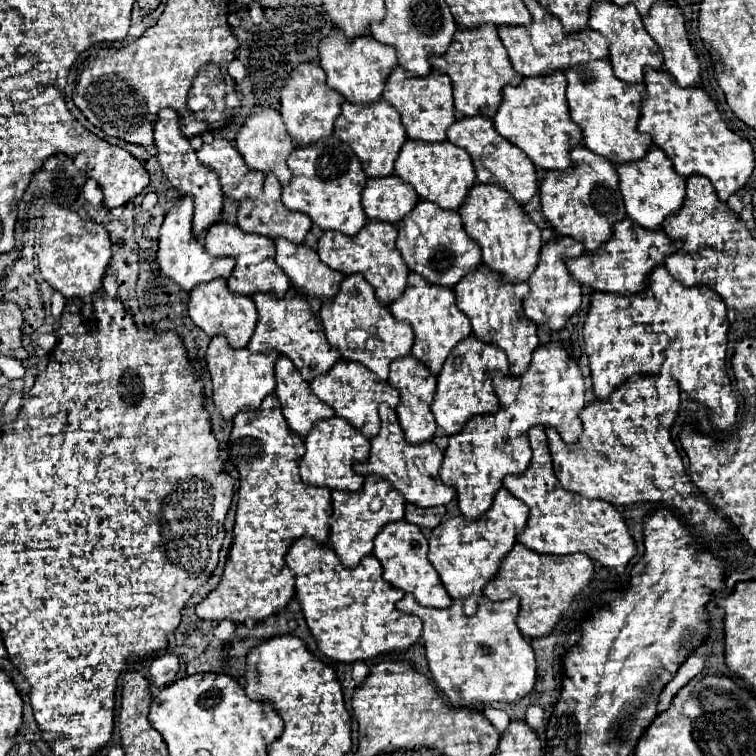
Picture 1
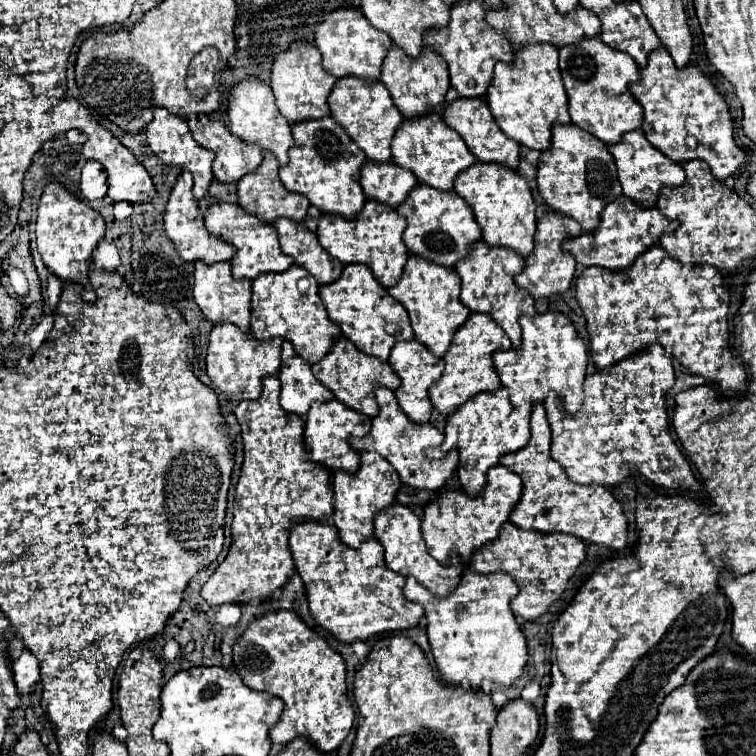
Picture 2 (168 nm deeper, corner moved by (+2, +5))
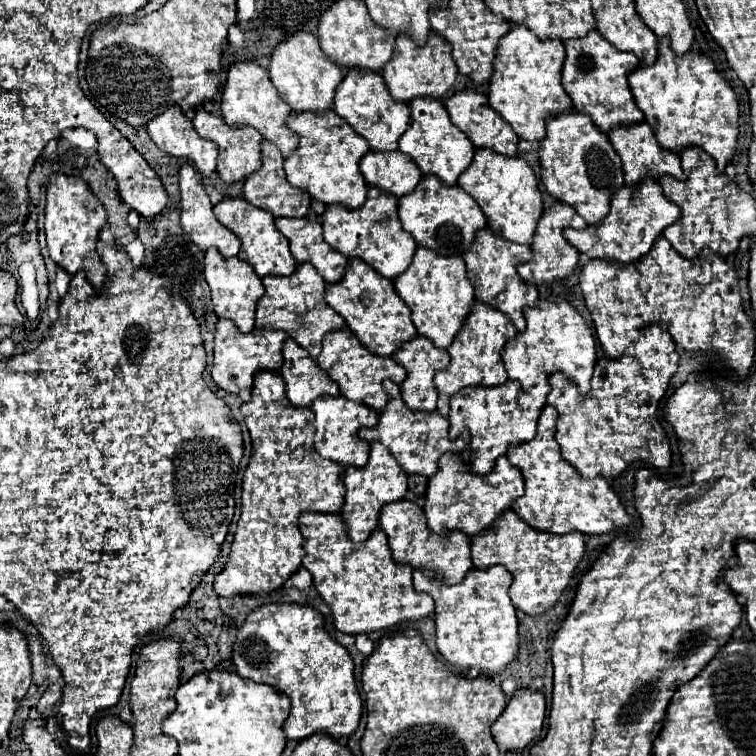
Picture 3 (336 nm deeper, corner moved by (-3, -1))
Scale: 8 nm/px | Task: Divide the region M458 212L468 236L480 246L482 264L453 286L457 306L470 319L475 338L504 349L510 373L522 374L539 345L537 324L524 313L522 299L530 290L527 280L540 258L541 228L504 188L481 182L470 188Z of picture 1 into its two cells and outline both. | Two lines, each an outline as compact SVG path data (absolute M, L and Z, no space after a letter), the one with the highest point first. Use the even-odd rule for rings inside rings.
M476 182L470 188L467 198L460 205L458 212L468 236L478 242L480 246L483 265L486 265L488 269L497 271L507 282L525 282L530 278L536 270L536 265L538 265L543 243L540 234L541 228L530 219L530 215L527 214L522 203L515 201L515 198L501 186Z
M481 264L475 271L464 275L453 286L458 308L470 319L475 338L504 349L510 365L510 373L525 372L531 362L532 353L539 345L537 324L524 313L522 299L527 296L528 282L507 282L497 271Z

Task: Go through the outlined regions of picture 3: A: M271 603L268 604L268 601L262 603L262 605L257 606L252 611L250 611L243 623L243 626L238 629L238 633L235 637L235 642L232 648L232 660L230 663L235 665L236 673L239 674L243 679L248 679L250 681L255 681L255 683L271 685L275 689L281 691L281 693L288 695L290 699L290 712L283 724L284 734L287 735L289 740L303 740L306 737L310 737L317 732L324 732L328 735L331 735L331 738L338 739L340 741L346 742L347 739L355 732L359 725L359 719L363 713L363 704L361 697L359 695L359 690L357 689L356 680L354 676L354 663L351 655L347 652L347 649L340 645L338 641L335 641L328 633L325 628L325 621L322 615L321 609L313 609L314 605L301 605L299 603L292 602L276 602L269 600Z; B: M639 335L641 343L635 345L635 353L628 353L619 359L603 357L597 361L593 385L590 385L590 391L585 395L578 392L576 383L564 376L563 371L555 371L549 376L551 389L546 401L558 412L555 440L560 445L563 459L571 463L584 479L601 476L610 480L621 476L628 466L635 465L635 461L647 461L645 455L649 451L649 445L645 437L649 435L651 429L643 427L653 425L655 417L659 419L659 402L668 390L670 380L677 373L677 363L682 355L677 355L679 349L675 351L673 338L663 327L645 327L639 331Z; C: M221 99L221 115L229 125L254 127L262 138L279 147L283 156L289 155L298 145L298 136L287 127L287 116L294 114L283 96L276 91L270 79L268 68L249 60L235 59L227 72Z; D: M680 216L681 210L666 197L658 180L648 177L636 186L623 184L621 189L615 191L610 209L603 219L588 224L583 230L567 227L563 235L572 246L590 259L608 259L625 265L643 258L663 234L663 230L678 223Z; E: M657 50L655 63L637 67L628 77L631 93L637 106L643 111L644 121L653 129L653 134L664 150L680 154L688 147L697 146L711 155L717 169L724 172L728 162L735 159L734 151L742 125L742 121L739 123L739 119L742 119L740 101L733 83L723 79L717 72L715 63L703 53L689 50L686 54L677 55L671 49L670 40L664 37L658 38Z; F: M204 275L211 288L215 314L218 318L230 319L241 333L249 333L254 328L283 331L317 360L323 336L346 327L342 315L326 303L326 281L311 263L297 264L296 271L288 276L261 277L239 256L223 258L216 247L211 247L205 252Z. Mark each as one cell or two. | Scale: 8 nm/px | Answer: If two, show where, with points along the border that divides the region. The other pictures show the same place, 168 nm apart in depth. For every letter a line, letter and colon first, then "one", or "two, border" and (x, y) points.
A: one
B: one
C: one
D: one
E: one
F: two, border (262, 277), (261, 281), (264, 286), (264, 292), (255, 305), (254, 327)

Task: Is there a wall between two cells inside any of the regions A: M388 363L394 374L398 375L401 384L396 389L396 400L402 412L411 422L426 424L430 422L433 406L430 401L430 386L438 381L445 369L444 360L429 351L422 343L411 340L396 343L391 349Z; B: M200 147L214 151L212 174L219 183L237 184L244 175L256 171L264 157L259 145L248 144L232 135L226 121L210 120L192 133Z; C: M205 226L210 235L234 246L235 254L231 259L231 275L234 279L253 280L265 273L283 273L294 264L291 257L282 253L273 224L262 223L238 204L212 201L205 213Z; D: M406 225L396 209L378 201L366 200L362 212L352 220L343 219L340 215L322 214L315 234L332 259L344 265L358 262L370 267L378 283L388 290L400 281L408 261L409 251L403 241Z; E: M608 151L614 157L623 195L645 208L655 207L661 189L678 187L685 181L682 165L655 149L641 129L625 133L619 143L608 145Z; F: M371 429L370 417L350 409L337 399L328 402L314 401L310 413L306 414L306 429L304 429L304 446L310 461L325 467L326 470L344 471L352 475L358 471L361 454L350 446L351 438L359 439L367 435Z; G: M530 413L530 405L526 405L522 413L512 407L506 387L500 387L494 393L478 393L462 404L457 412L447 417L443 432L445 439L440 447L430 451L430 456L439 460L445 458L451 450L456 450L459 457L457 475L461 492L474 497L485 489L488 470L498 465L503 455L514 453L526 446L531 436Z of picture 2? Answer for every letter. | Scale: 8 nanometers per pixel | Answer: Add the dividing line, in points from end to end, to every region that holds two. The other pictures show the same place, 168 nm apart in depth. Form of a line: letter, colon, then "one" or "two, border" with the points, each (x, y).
A: one
B: one
C: one
D: one
E: one
F: one
G: one

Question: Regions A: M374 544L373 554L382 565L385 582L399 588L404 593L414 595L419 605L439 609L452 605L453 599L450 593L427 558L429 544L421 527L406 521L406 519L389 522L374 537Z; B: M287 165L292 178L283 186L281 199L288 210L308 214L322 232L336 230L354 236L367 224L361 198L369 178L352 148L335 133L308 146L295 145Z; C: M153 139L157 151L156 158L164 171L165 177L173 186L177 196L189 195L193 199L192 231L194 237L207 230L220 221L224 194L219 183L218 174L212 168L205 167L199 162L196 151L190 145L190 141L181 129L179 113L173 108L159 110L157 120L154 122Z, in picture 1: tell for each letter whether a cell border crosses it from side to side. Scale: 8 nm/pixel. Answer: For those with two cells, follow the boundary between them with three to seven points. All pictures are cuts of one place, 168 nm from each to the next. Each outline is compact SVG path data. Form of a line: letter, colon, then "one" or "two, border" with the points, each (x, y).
A: one
B: one
C: one

